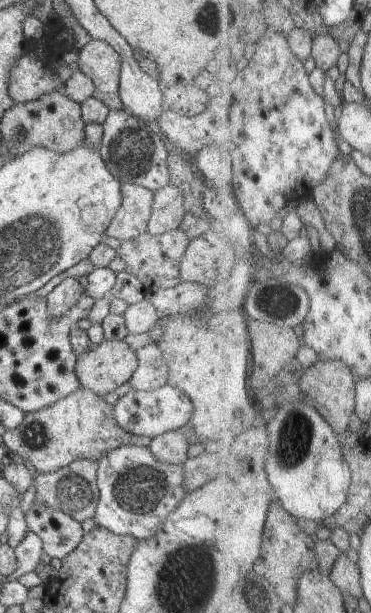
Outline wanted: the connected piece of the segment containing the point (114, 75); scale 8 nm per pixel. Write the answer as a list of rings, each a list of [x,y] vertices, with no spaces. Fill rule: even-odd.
[[[92,39],[79,49],[77,65],[94,85],[94,97],[109,111],[124,109],[120,98],[120,71],[122,57],[107,43]]]

